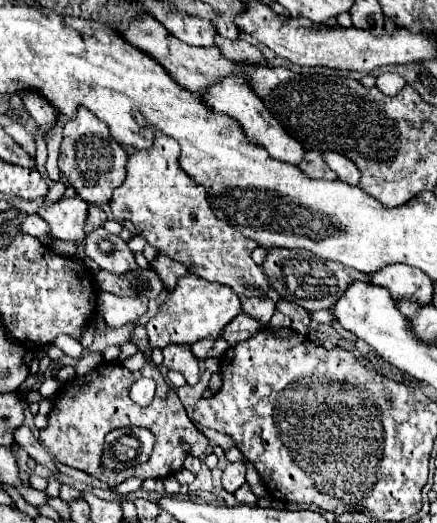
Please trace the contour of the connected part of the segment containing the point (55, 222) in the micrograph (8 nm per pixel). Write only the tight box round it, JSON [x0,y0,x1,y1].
[36,196,101,273]

